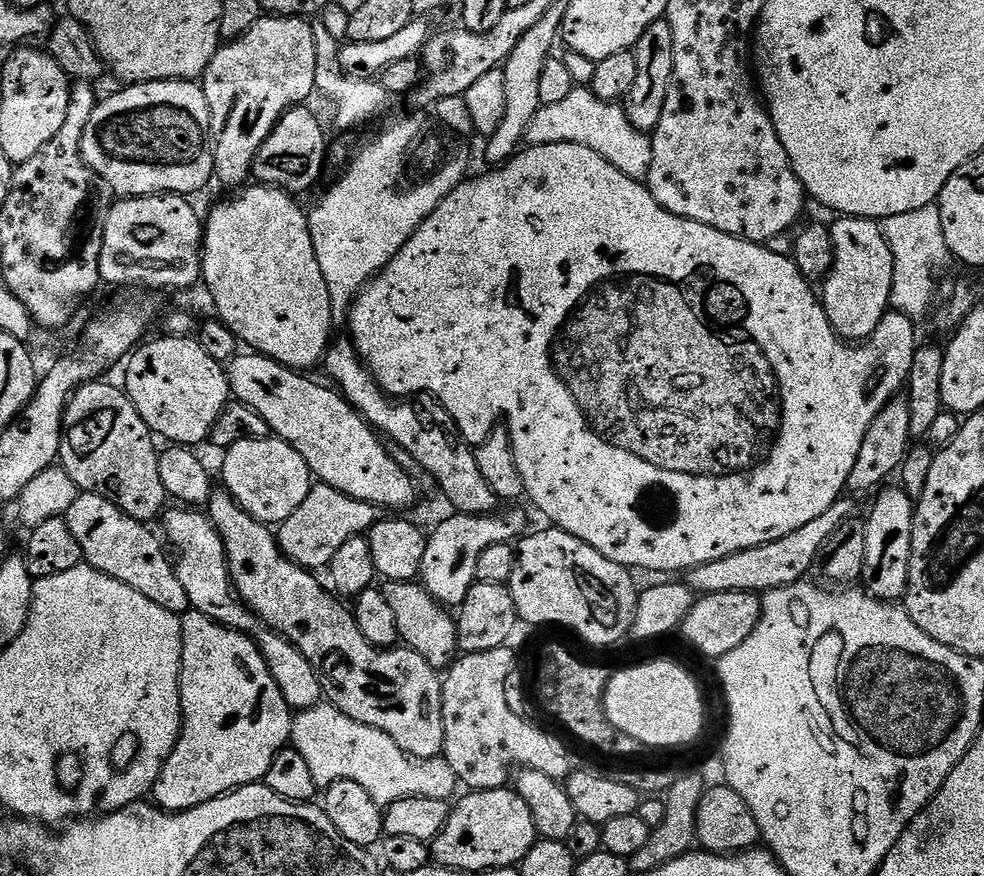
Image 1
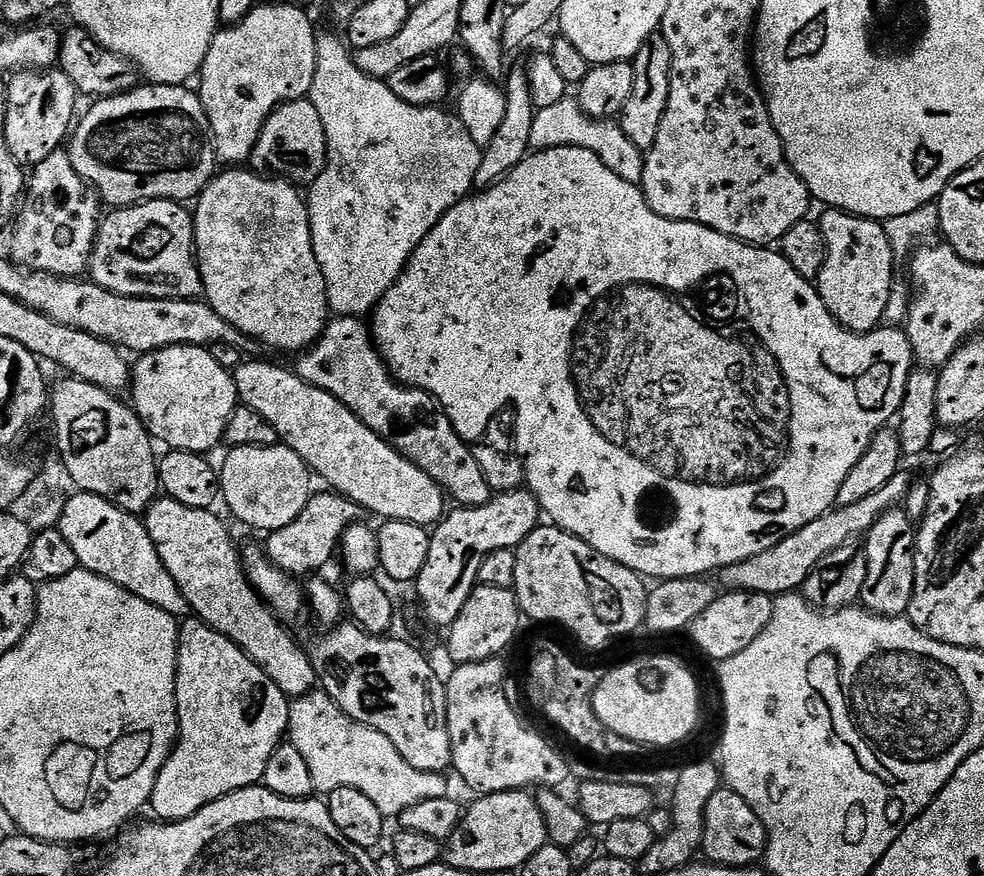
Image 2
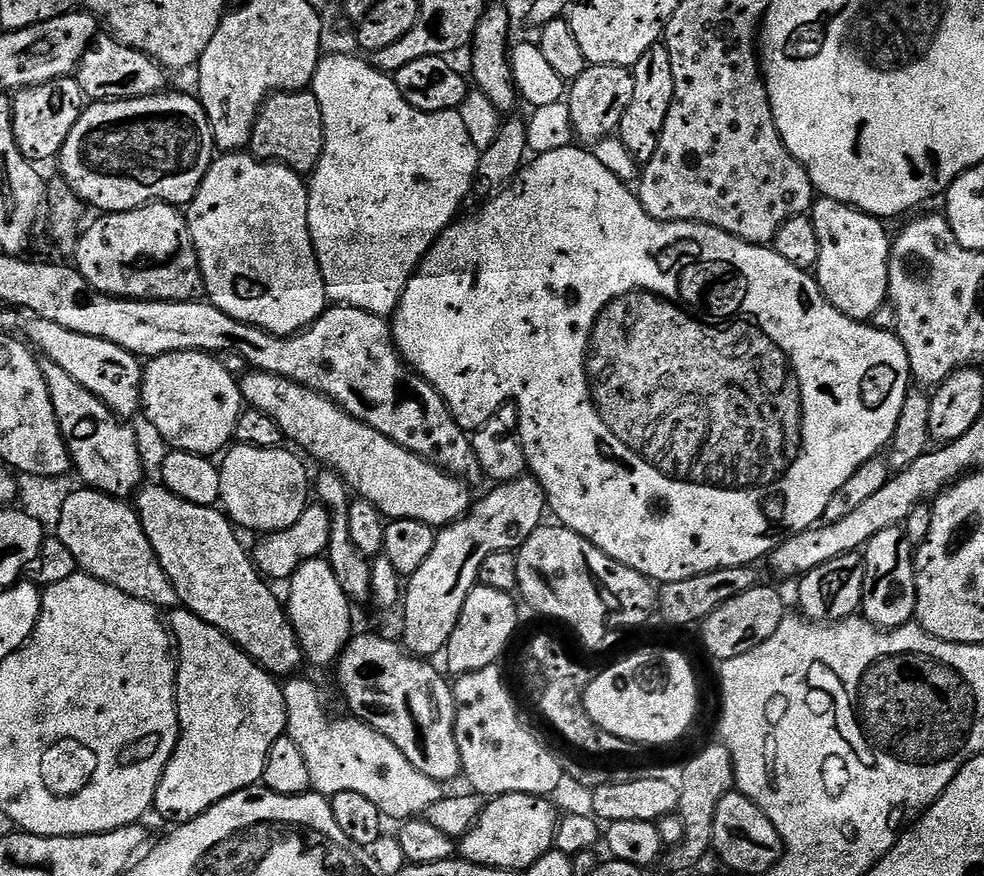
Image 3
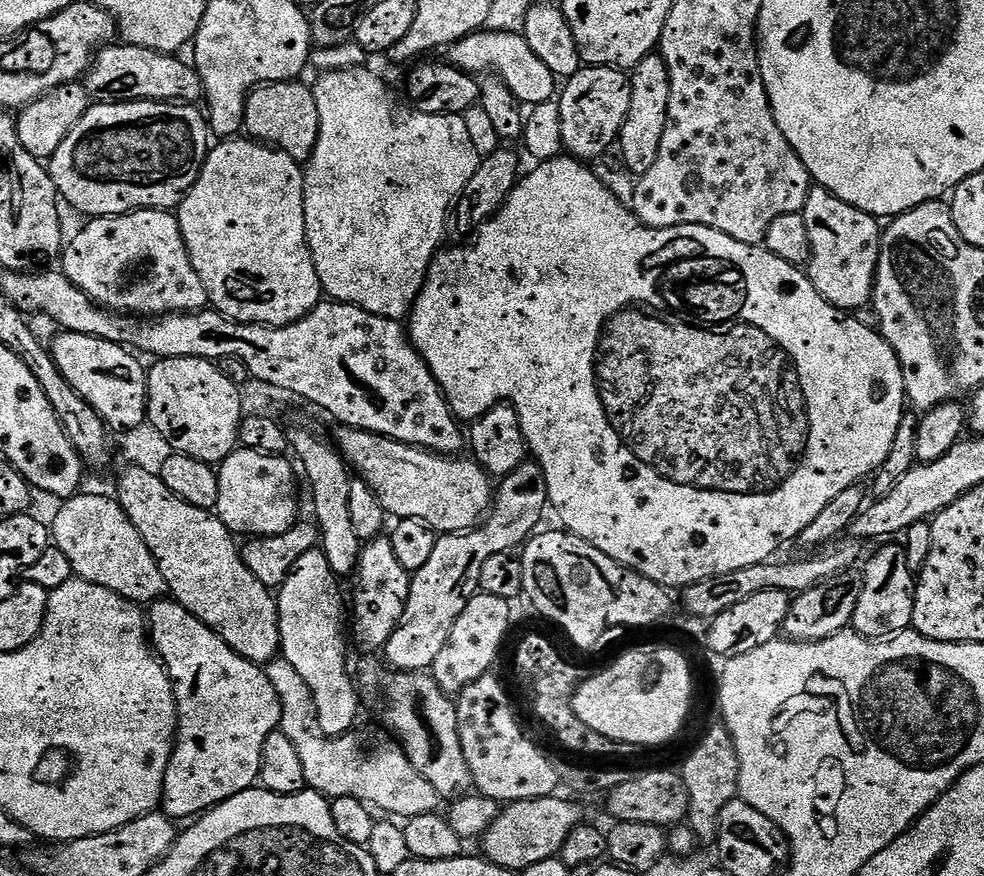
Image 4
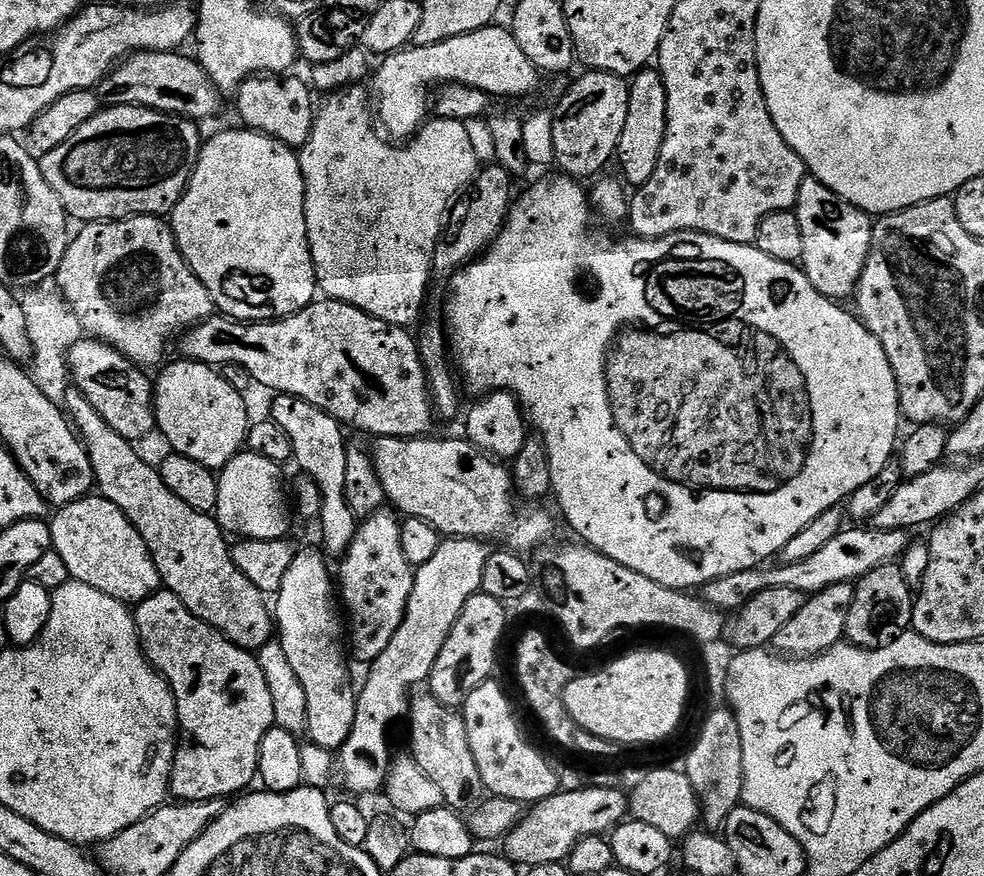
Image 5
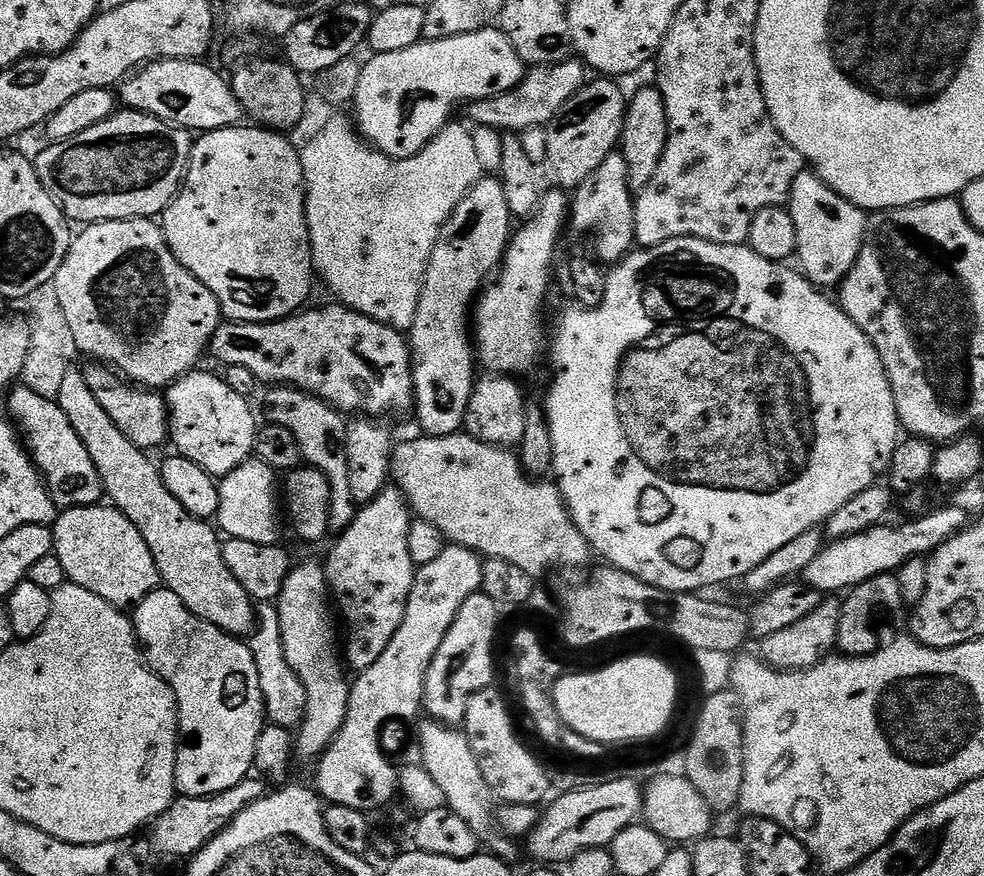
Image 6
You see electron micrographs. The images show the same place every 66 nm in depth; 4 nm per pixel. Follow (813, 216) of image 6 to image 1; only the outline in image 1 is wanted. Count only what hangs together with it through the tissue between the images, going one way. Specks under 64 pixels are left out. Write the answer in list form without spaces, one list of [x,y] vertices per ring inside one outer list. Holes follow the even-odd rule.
[[[845,216],[837,219],[837,224],[831,225],[830,231],[832,234],[832,249],[836,252],[834,254],[834,262],[832,263],[832,270],[828,274],[827,280],[823,281],[822,289],[822,303],[824,305],[824,313],[826,318],[830,322],[830,326],[836,332],[836,335],[845,342],[863,342],[871,338],[874,334],[874,330],[878,330],[878,326],[882,322],[882,318],[890,310],[889,304],[891,302],[891,283],[894,280],[894,258],[891,257],[890,246],[887,244],[887,240],[884,237],[883,227],[877,221],[863,220],[861,216]]]

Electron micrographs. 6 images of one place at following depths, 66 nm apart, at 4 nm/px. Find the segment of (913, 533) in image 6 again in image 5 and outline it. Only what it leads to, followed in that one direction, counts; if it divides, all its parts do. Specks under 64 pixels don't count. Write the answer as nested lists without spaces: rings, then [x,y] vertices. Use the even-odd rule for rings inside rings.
[[[848,526],[841,530],[831,542],[826,542],[818,554],[804,558],[794,564],[777,563],[777,568],[761,566],[750,570],[738,570],[738,574],[726,574],[722,578],[714,578],[703,585],[702,599],[711,608],[718,608],[725,614],[740,611],[750,598],[754,598],[762,590],[774,586],[787,586],[790,590],[798,590],[805,594],[821,592],[826,586],[852,584],[858,582],[866,574],[870,574],[878,566],[891,564],[903,557],[908,549],[910,536],[902,530],[878,530],[875,526]]]

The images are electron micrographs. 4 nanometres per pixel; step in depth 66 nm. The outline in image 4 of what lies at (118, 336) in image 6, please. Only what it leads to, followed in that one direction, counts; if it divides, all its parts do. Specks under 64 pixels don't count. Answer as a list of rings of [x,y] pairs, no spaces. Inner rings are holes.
[[[142,208],[134,212],[127,212],[124,216],[97,216],[89,219],[85,224],[88,225],[73,240],[71,237],[63,249],[62,261],[64,260],[64,265],[62,265],[62,271],[65,276],[70,278],[70,282],[74,282],[74,286],[81,288],[101,308],[107,308],[121,314],[135,314],[140,318],[159,318],[177,312],[198,312],[209,307],[206,286],[202,286],[202,278],[198,278],[198,274],[190,262],[190,254],[186,250],[186,242],[182,238],[179,219],[171,211],[159,208]]]

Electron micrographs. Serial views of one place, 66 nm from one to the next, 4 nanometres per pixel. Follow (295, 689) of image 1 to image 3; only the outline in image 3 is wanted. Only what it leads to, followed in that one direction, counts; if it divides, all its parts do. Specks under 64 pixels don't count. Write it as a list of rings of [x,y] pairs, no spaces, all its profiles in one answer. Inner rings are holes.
[[[159,482],[149,483],[141,487],[134,497],[134,507],[142,522],[142,530],[162,566],[166,570],[166,578],[174,586],[180,604],[187,611],[193,612],[202,622],[214,626],[226,638],[241,648],[265,672],[277,678],[292,678],[300,667],[305,667],[306,659],[300,648],[285,605],[272,593],[273,585],[256,570],[249,549],[239,540],[237,529],[219,507],[207,508],[194,506],[194,502],[186,502],[170,490],[166,490]]]

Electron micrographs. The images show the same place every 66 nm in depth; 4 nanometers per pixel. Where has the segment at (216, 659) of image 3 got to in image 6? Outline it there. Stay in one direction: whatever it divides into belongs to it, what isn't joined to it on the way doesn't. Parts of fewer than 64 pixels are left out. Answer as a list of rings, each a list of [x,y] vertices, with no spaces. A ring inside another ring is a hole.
[[[163,586],[146,594],[146,598],[136,605],[130,619],[136,629],[136,639],[145,664],[174,690],[176,717],[180,719],[176,745],[177,793],[182,796],[213,796],[249,779],[256,762],[258,738],[266,727],[262,682],[258,682],[258,668],[254,666],[251,647],[243,639],[223,632],[218,626],[199,620],[193,612],[186,610],[178,594]]]

